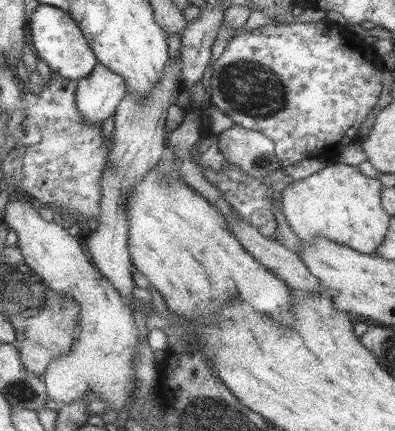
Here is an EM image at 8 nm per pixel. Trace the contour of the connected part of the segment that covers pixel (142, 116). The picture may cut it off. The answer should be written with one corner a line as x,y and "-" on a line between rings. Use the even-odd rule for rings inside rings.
170,57
166,64
166,71
163,78
156,84
149,95
145,99
139,99
135,101
131,97
131,93
126,93
119,105
117,106
115,113
115,124
112,137
110,138
110,145
108,146
107,168
105,168
105,174
103,174
103,198
101,198
101,214
99,214
99,227
94,230
93,234
87,238
85,246
89,249
90,261
100,271
103,278
107,279
111,286
124,297
124,301
130,305
133,303
133,289
135,289
136,283
133,278
133,264
131,263
131,254
129,254
129,248
127,248
127,239
129,239
129,220
127,220
127,212
125,212
125,205
127,205
127,195
137,183
143,181
143,177
158,165
162,155
167,151
167,146
163,145
163,139
165,134
165,119
167,119
168,109
173,101
173,92
177,90
177,87
181,87
181,76
177,80
179,71
182,70
181,57
177,57
172,60

